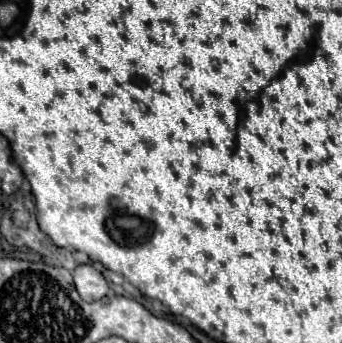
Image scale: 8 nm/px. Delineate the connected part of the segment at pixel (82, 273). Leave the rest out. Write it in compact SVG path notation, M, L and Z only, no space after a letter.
M80 264L74 270L74 286L78 290L78 294L86 300L86 302L94 302L100 300L102 296L106 296L108 292L108 282L106 278L96 272L90 264Z

